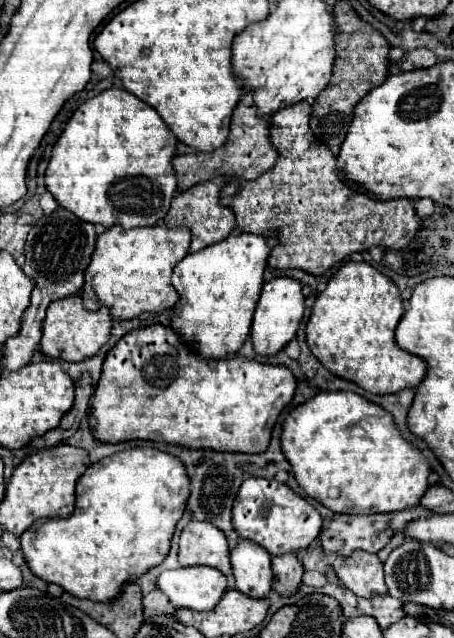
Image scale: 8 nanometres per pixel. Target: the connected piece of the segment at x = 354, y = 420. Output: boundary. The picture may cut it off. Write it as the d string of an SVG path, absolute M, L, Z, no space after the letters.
M326 391L294 407L282 427L282 453L298 485L334 513L394 513L414 507L428 489L428 461L402 439L392 415L352 391Z

